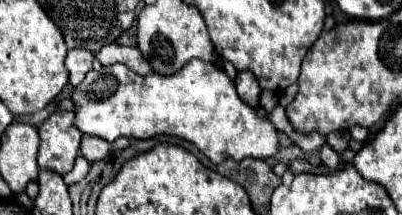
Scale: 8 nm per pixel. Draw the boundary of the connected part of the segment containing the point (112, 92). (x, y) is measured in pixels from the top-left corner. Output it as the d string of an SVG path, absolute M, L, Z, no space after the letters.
M191 59L179 73L169 75L169 77L163 77L157 73L139 77L127 65L121 65L121 63L109 65L109 67L103 67L101 71L91 71L85 77L85 81L69 93L69 99L73 101L75 127L83 135L101 137L109 143L113 143L117 137L145 139L145 137L153 137L153 135L161 135L161 133L177 135L181 139L195 143L199 147L199 151L215 165L227 157L231 157L235 161L241 161L245 157L267 159L267 157L273 157L279 149L275 127L269 121L259 119L255 109L245 105L239 99L233 83L225 75L225 71L217 69L213 63L205 63L205 61L197 61L197 59Z

